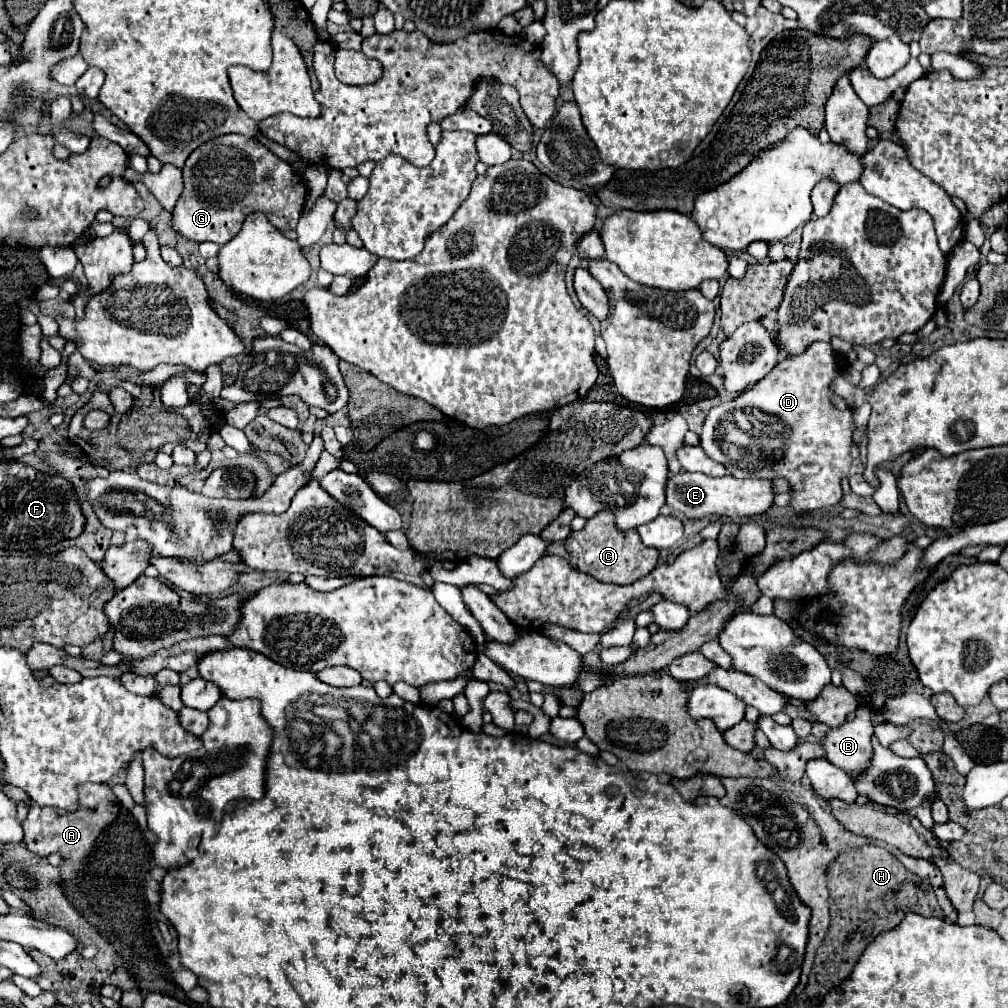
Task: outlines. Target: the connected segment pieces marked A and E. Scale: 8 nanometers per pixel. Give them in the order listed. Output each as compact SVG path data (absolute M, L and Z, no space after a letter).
M86 782L78 786L78 804L80 806L76 812L64 812L64 810L54 810L50 806L38 806L32 802L26 818L22 820L26 848L36 856L48 856L52 852L58 852L62 858L72 858L76 862L82 862L90 854L96 836L104 830L104 826L114 822L118 814L118 800L108 784Z
M680 472L670 474L666 482L666 506L682 512L690 520L706 518L706 516L754 516L762 514L772 506L774 494L772 494L772 482L760 480L760 478L746 478L738 480L734 476L722 476L722 478L710 478L706 474L692 474L692 472Z

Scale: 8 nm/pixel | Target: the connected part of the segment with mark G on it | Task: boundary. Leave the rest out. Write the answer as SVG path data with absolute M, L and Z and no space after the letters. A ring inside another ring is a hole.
M224 134L202 144L188 156L182 172L184 192L172 210L170 224L180 236L194 242L214 242L218 246L230 242L252 212L266 214L278 230L294 230L306 202L302 176L266 146L242 134ZM268 168L274 172L272 182L262 178Z

